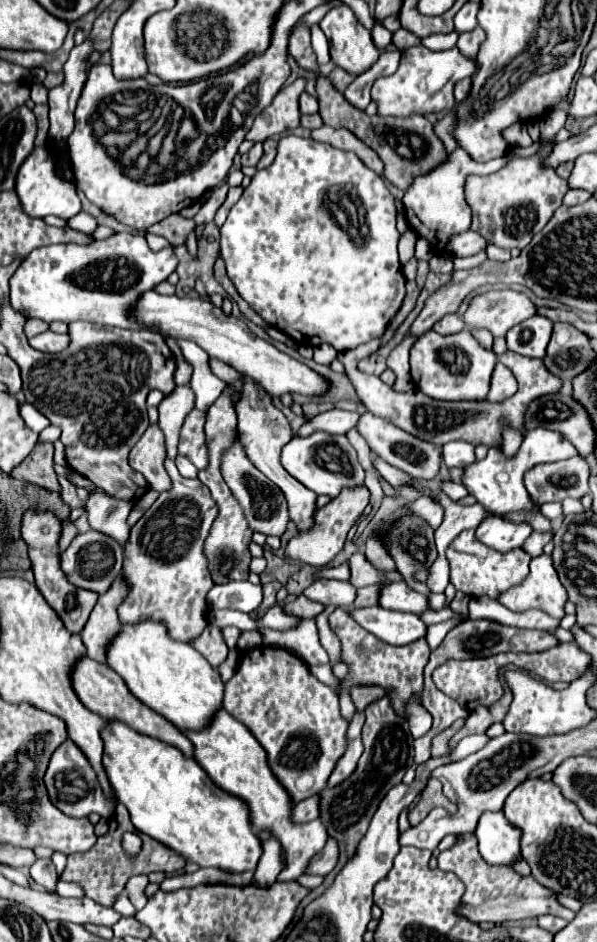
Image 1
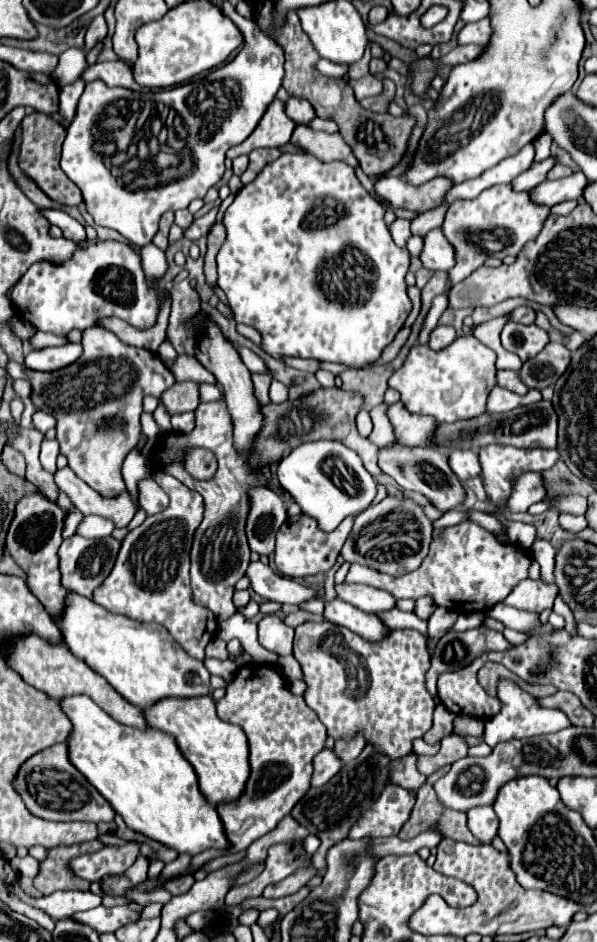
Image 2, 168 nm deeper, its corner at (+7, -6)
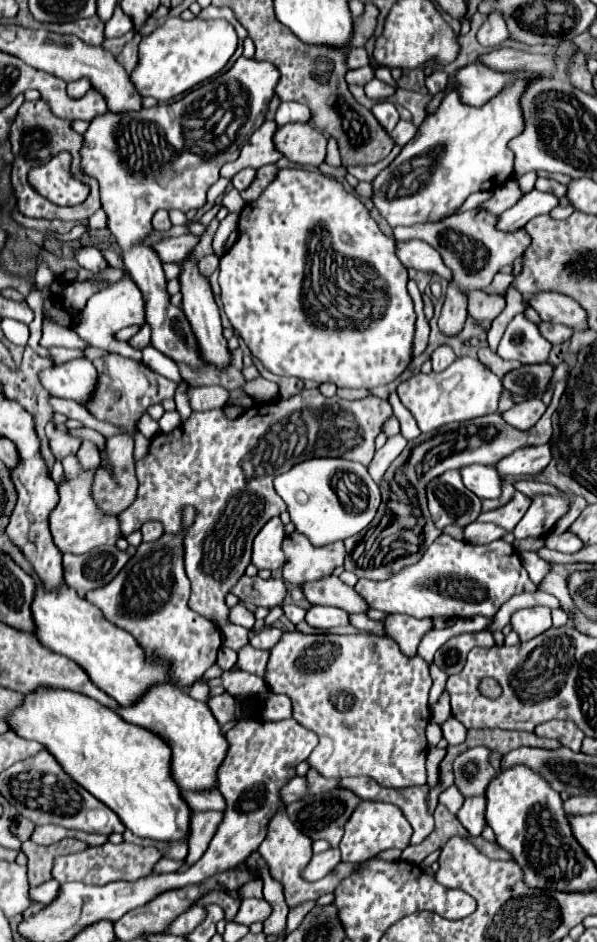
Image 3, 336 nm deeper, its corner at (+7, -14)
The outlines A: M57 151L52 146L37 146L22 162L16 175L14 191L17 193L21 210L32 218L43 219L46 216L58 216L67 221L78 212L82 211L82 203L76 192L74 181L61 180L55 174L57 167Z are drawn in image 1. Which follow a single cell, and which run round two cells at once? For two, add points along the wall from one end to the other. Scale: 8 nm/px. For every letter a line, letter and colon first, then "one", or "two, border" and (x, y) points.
A: one

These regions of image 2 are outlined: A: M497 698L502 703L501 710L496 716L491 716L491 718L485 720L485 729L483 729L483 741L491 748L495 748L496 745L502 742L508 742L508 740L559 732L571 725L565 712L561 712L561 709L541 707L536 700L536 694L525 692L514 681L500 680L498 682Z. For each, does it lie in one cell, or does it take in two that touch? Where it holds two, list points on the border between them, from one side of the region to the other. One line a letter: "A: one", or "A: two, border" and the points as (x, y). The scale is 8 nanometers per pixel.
A: one

